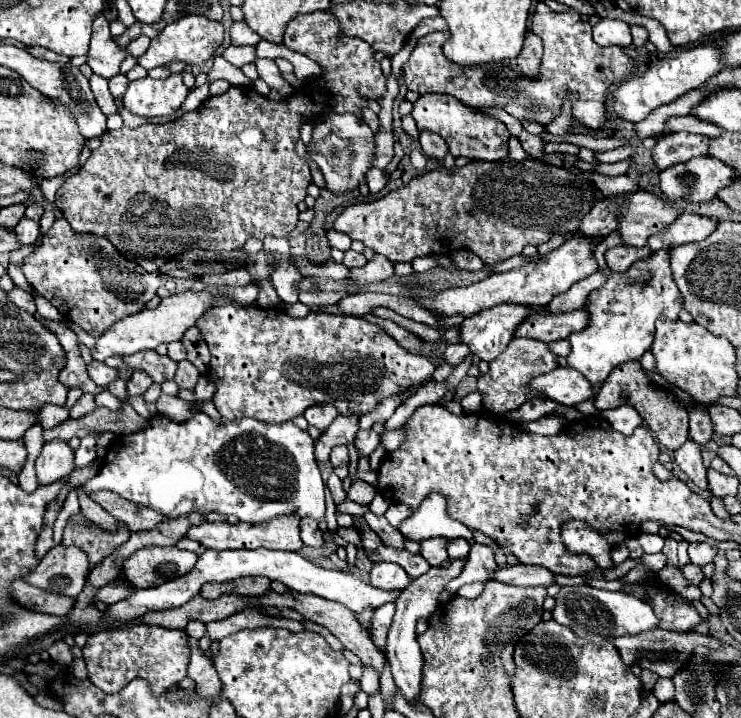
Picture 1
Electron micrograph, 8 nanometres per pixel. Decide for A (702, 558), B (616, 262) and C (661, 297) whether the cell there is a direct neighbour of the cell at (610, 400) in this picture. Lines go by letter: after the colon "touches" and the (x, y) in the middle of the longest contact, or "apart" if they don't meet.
A: apart
B: apart
C: touches (617, 366)

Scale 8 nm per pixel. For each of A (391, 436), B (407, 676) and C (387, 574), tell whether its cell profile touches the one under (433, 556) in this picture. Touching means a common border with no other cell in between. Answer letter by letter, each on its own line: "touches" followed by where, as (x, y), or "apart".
A: apart
B: touches (441, 565)
C: apart

